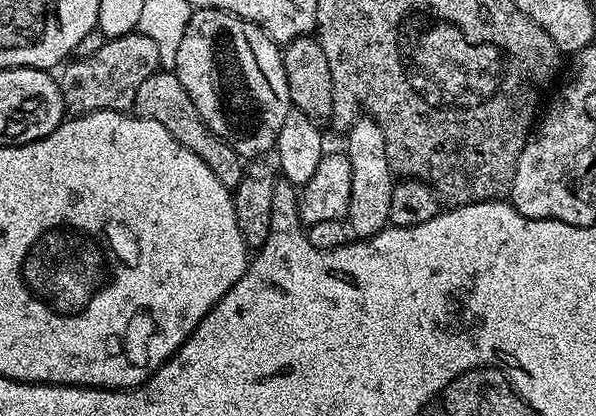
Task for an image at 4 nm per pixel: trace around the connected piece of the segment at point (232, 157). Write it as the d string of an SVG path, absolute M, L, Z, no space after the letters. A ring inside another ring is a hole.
M173 70L154 71L152 77L148 77L144 85L140 85L132 111L142 119L160 121L160 125L164 125L164 129L168 129L168 133L172 133L172 137L176 137L176 141L184 145L184 149L192 149L192 153L196 153L196 157L200 157L200 161L204 161L204 165L208 165L208 169L216 173L220 185L233 189L242 180L243 156L237 155L223 139L212 133L212 129L208 129L208 125L204 125L204 117L200 117L196 105L192 105L192 97L188 97L188 89L180 85Z

